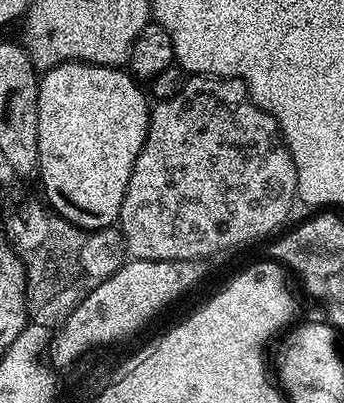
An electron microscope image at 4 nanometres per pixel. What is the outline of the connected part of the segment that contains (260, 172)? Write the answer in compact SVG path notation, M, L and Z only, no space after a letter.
M191 77L184 82L183 88L175 96L154 104L145 145L131 170L129 185L125 189L125 201L121 201L117 227L121 232L126 254L131 259L203 261L206 260L206 255L215 255L218 251L227 251L230 247L239 247L242 243L253 242L254 239L263 239L270 231L278 232L284 226L282 223L286 221L287 214L290 213L294 203L297 203L297 173L293 165L293 157L287 152L287 144L283 142L283 136L279 133L279 124L275 122L275 117L251 102L247 87L239 79Z

